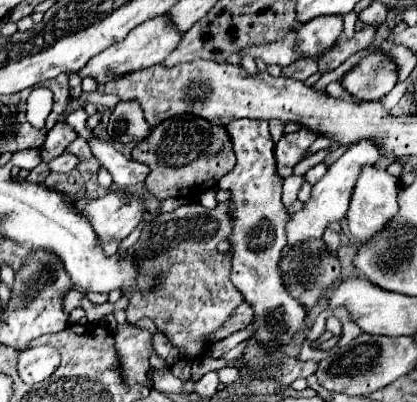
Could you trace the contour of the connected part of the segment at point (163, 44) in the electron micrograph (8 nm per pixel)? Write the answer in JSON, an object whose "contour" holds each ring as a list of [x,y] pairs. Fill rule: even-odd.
{"contour":[[[167,16],[151,18],[151,20],[143,22],[141,26],[133,28],[123,42],[117,42],[111,48],[107,48],[105,52],[99,52],[99,56],[95,56],[95,60],[89,60],[77,74],[81,78],[89,76],[89,78],[97,80],[99,84],[107,84],[109,82],[109,76],[107,76],[109,72],[115,78],[119,78],[119,76],[125,76],[125,74],[131,74],[131,72],[161,64],[169,56],[169,52],[175,50],[175,46],[179,44],[181,38],[183,38],[183,34],[173,28],[173,24],[171,24],[171,20]]]}

